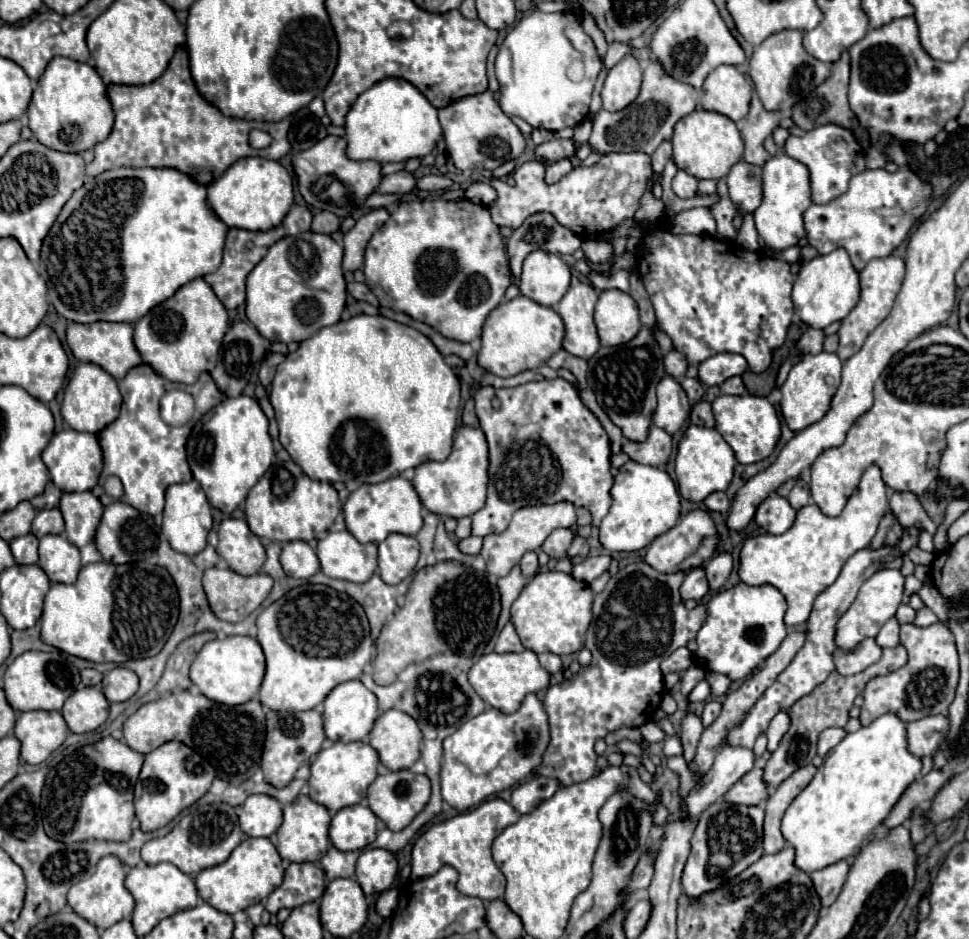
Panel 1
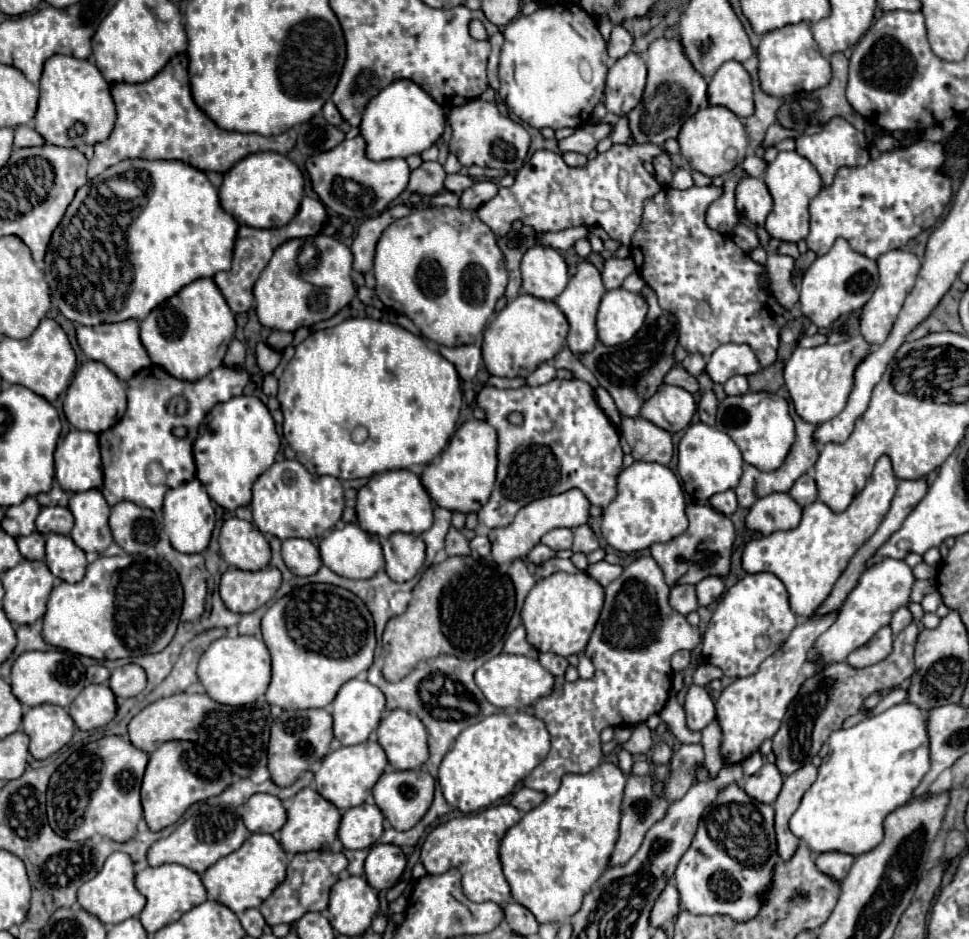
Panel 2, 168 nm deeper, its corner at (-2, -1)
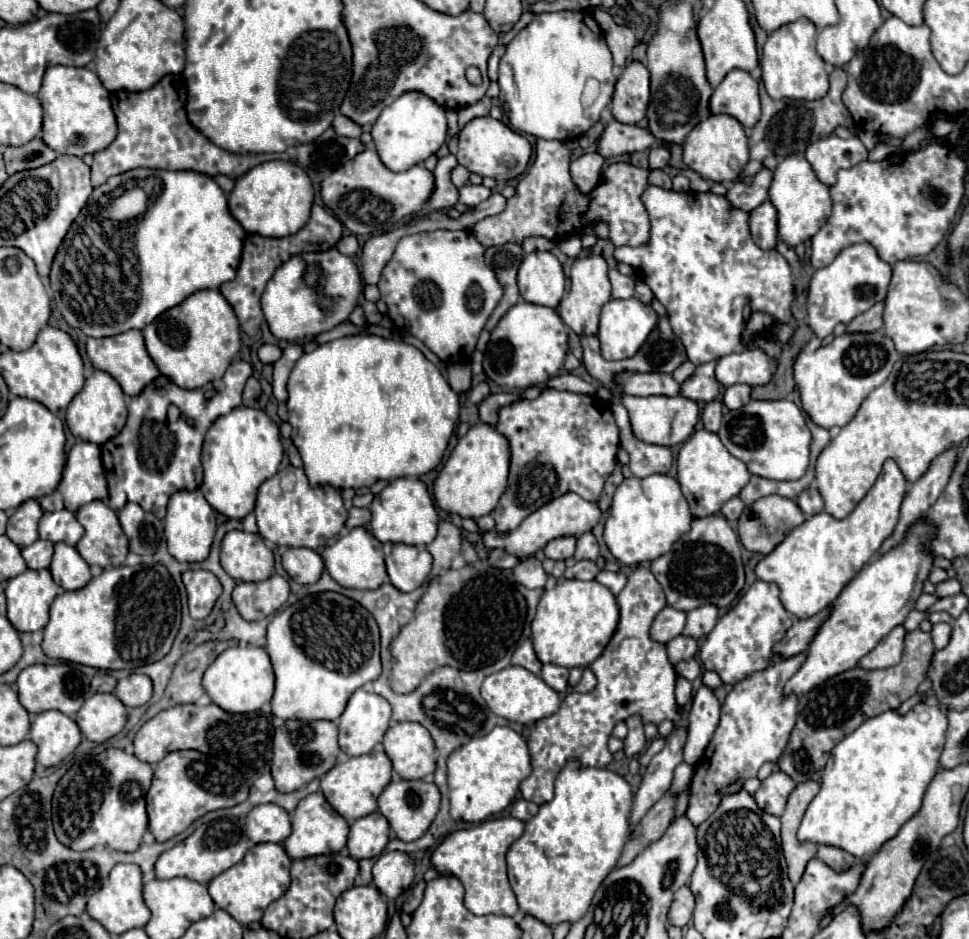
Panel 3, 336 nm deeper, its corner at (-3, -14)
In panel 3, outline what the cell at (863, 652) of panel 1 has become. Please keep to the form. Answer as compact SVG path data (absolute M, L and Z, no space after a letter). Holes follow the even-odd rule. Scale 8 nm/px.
M896 626L886 638L880 640L880 644L872 652L868 652L858 662L858 666L864 670L882 670L898 664L904 648L904 636L906 636L904 626Z

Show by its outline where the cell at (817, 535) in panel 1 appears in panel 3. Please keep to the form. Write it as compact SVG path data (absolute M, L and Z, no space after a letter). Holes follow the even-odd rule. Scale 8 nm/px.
M886 460L876 484L848 518L838 520L826 512L814 514L756 564L756 578L778 584L784 608L798 620L818 614L840 596L840 590L876 556L882 540L892 534L906 484L896 462Z

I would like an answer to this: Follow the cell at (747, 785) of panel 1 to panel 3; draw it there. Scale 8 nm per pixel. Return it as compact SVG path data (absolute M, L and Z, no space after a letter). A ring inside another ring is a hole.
M776 770L766 780L762 780L762 786L754 794L754 800L764 812L780 816L786 808L786 800L790 796L790 792L794 790L794 786L796 784L790 776Z

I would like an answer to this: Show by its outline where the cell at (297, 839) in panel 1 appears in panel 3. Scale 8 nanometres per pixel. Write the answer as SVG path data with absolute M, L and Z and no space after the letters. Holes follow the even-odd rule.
M314 792L300 800L292 814L292 834L284 840L284 850L292 860L318 856L318 854L334 854L346 846L348 840L348 822L326 802L322 792Z

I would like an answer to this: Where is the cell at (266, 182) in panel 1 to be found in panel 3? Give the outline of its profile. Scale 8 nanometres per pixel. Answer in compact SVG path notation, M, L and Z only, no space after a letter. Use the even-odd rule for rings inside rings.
M270 160L254 166L248 174L236 180L234 190L228 196L228 208L246 232L266 238L282 238L296 234L308 222L312 200L312 182L302 168L284 160Z

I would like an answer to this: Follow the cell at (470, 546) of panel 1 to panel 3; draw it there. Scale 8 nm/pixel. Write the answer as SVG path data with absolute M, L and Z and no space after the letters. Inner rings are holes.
M492 550L488 554L488 562L494 566L494 568L514 568L520 560L516 556L510 556L506 554L504 550Z

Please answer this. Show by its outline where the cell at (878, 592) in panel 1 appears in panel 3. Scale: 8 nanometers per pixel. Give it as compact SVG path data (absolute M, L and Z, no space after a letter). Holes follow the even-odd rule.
M922 520L914 524L904 544L892 548L884 556L874 558L860 570L840 592L834 612L822 624L814 642L808 646L808 658L802 668L788 680L786 694L804 694L826 682L828 678L842 674L844 670L856 668L858 660L868 654L892 628L900 626L908 612L914 608L922 594L922 582L928 578L932 568L932 556L922 550L922 542L932 536L932 528Z

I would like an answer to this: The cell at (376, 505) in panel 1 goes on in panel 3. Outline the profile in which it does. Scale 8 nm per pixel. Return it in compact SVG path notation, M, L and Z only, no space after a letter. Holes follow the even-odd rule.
M418 478L392 480L380 494L374 496L370 512L372 512L370 530L380 542L392 542L392 544L402 542L412 546L426 546L428 542L432 542L432 538L436 538L438 514L428 494L428 488Z

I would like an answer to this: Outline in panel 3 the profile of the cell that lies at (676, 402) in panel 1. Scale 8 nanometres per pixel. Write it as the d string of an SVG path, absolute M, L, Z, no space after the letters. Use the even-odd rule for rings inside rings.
M622 396L620 402L630 412L634 436L640 438L642 442L648 442L648 444L674 446L674 444L684 442L694 432L694 426L698 422L698 414L700 414L698 404L692 402L690 398L684 398L684 396L676 396L676 398L668 398L668 396L648 396L648 398Z

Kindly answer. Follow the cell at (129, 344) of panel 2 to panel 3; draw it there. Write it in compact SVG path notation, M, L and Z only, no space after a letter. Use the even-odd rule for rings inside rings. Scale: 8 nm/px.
M128 330L124 334L110 336L110 338L98 338L98 340L96 338L88 338L86 354L88 354L92 366L96 370L112 374L112 378L116 378L116 382L120 382L120 388L128 396L140 394L146 384L150 384L156 376L160 376L156 364L152 362L152 358L146 352L144 338L142 338L140 330Z

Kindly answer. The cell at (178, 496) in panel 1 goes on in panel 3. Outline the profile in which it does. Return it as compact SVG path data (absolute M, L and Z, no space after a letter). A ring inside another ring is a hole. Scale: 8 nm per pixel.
M200 490L176 492L168 502L168 514L164 518L164 536L168 552L178 562L204 562L210 552L210 544L216 532L216 510L206 502Z

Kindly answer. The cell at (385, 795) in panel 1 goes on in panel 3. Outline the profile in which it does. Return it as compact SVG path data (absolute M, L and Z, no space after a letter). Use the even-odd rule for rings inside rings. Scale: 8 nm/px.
M424 780L390 782L378 798L378 810L384 814L390 828L396 832L396 838L400 838L402 842L414 842L416 838L420 838L432 824L438 808L440 808L440 792L434 784L426 784Z

